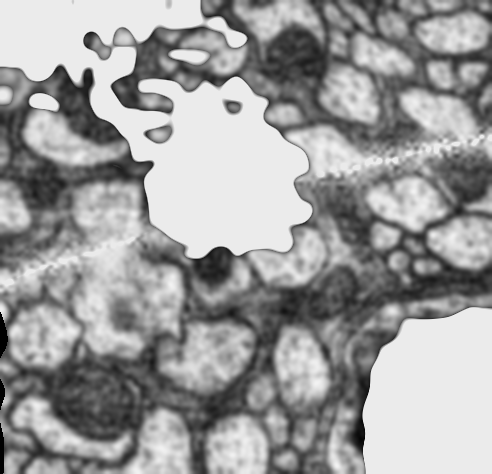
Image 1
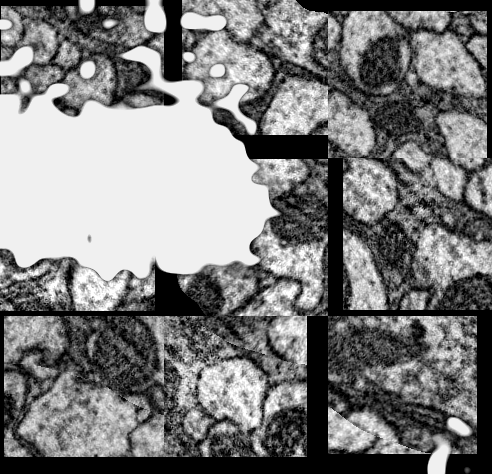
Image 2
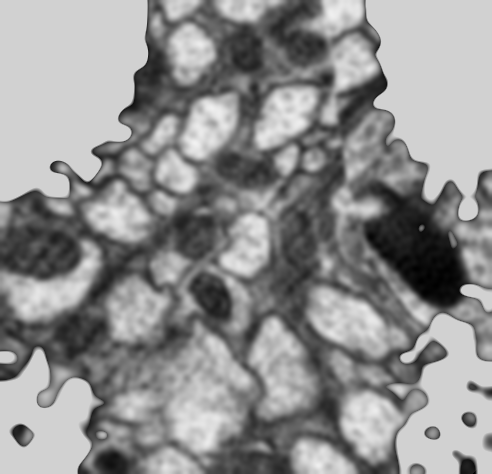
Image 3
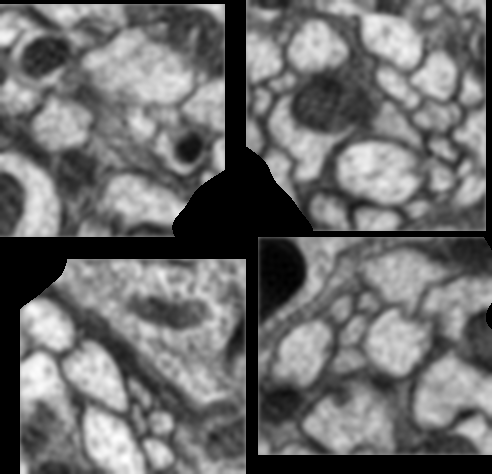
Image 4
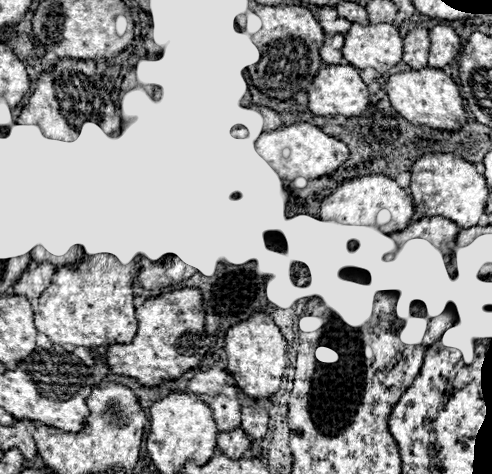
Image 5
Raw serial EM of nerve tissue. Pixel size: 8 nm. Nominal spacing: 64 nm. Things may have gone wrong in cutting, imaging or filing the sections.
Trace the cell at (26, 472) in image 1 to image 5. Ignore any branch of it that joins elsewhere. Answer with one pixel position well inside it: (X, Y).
(21, 436)

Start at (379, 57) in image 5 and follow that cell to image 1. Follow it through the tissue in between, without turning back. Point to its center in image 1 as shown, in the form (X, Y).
(382, 57)

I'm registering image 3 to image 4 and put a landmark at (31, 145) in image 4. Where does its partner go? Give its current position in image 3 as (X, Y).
(115, 284)

